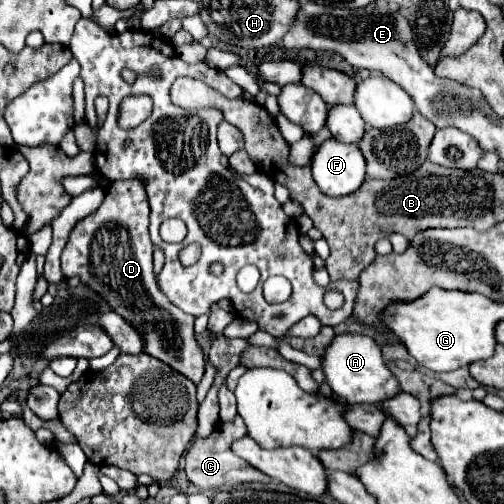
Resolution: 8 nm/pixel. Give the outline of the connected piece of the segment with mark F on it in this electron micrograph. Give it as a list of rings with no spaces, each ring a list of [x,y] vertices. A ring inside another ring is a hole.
[[[335,138],[323,142],[311,156],[311,174],[317,186],[327,196],[347,196],[365,180],[365,158],[357,144],[343,144]]]

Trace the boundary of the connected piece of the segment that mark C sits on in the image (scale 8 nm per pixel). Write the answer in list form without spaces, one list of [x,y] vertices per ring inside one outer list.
[[[237,416],[231,424],[217,424],[215,430],[207,436],[207,438],[199,438],[191,444],[191,448],[185,452],[183,460],[185,460],[185,472],[187,472],[187,478],[201,490],[217,490],[217,488],[235,488],[237,484],[241,482],[253,482],[253,480],[259,480],[259,482],[269,482],[269,478],[255,470],[253,466],[249,466],[243,458],[235,456],[231,452],[231,442],[245,436],[245,424],[243,420]]]

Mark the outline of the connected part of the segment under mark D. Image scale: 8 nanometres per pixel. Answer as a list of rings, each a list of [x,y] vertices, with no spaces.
[[[113,182],[105,190],[103,204],[79,220],[61,256],[63,276],[77,276],[81,284],[99,294],[115,314],[125,318],[145,342],[143,352],[169,364],[173,370],[199,382],[205,372],[205,356],[195,340],[191,314],[185,314],[159,292],[153,274],[153,244],[149,240],[149,198],[143,182]]]

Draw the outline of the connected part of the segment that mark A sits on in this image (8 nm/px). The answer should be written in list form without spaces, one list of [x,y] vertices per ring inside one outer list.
[[[335,334],[321,354],[321,370],[333,394],[351,404],[379,404],[401,390],[381,358],[379,344],[365,334]]]

